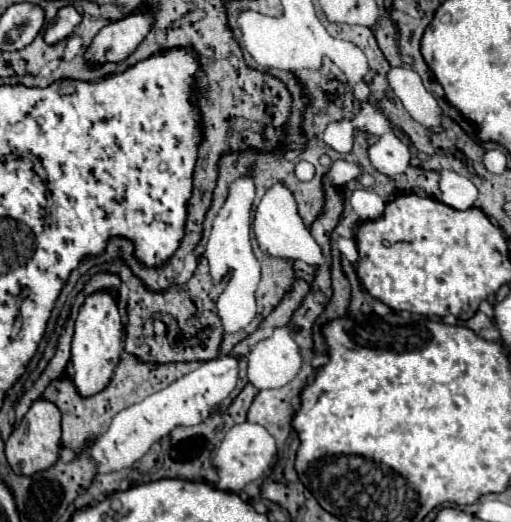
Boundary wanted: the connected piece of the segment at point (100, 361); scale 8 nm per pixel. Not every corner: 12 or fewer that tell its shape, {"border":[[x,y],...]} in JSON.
{"border":[[110,289],[86,297],[72,339],[74,383],[106,387],[124,351]]}

